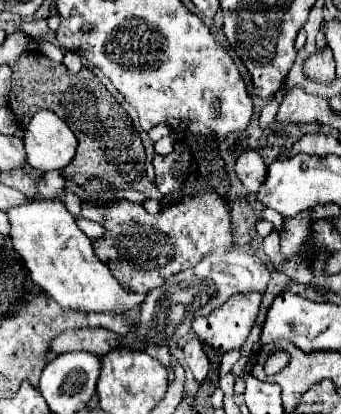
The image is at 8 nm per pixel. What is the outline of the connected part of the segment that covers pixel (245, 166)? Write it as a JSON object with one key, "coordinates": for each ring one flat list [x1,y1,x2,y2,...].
{"coordinates":[[248,150,244,152,234,166,238,178,242,180,244,188,248,188,250,194,256,194,260,184,264,182,264,172,266,172,266,164,262,160,262,156,256,150]]}

